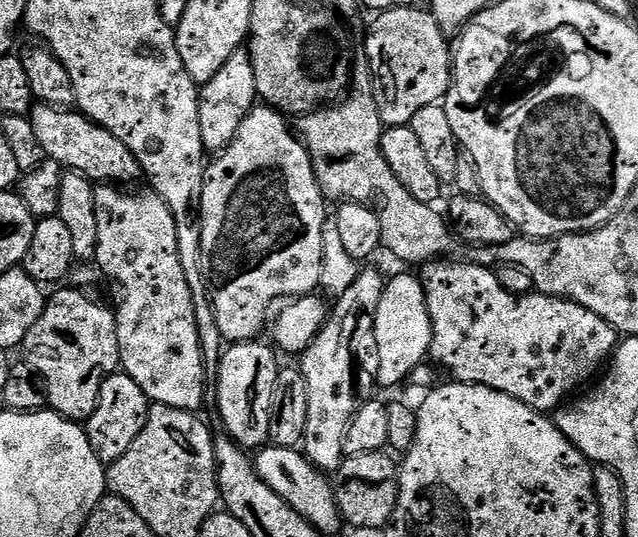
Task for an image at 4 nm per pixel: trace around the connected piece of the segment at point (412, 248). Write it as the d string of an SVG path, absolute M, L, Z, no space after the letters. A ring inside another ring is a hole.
M367 60L353 62L352 84L337 104L319 107L299 121L302 122L296 125L296 129L312 159L323 197L334 203L363 205L371 209L376 219L380 219L380 235L385 252L415 267L459 256L460 241L451 226L450 229L446 226L445 219L437 213L434 205L425 205L413 197L404 183L392 175L392 167L388 167L388 159L384 159L384 126L380 111L377 110L374 83Z

